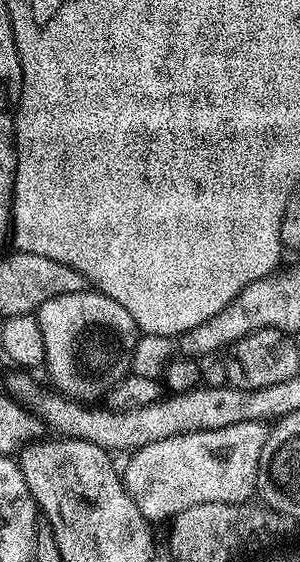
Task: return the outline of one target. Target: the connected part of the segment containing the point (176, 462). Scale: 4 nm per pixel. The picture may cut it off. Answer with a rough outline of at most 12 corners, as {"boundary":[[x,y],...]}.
{"boundary":[[243,421],[130,453],[148,522],[247,504],[269,428]]}

